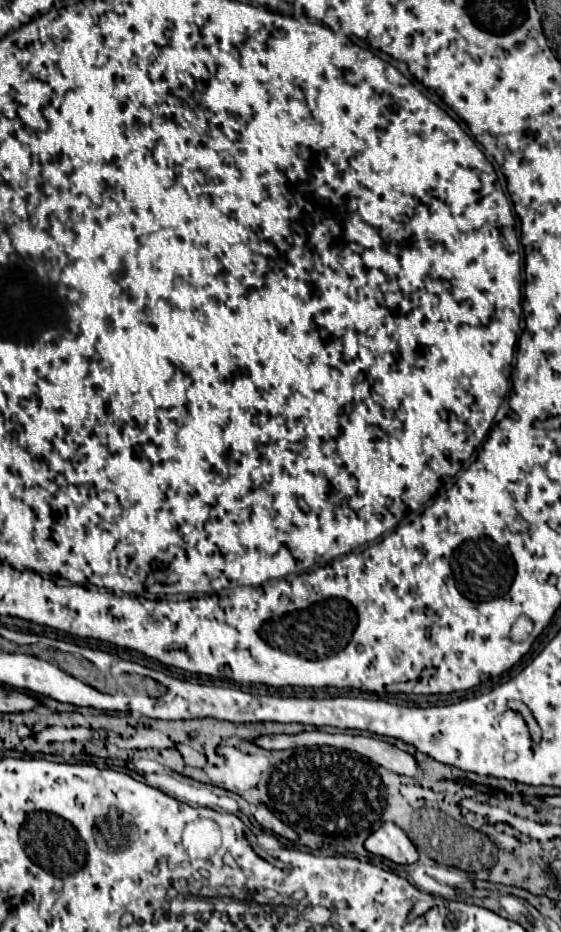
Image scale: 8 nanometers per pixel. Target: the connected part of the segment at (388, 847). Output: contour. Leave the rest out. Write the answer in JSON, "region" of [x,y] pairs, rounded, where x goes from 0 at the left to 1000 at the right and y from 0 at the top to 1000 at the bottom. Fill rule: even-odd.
{"region":[[[684,882],[670,893],[663,893],[649,903],[649,910],[706,927],[738,927],[745,923],[742,908],[727,901],[720,891],[699,882]]]}

